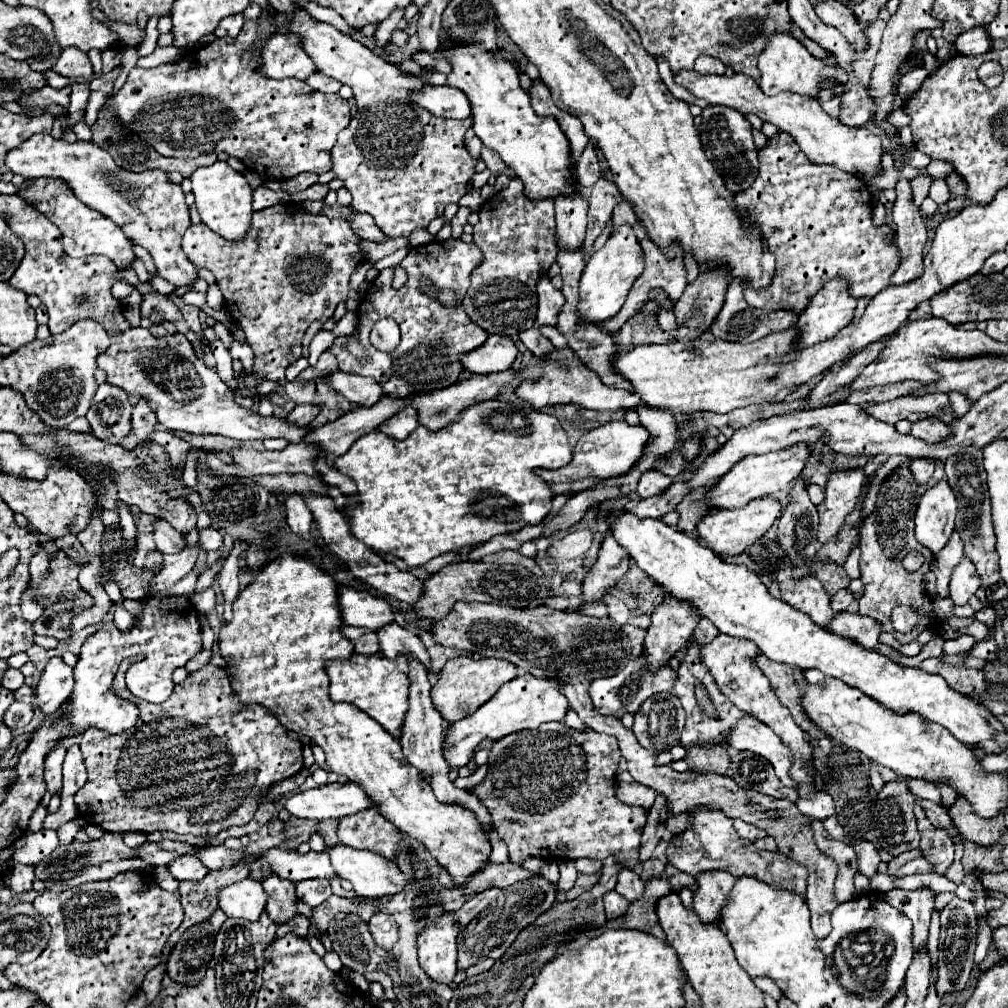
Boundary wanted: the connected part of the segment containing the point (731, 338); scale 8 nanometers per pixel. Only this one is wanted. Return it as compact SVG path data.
M734 278L728 286L728 292L726 292L726 300L724 300L724 306L714 322L714 328L710 330L714 334L714 338L720 338L720 340L728 340L728 342L738 342L738 344L750 344L750 342L756 342L764 336L770 336L770 334L776 334L780 330L788 330L792 328L792 324L798 320L798 314L790 312L790 310L756 310L752 306L746 304L746 300L742 298L742 280L740 278Z

